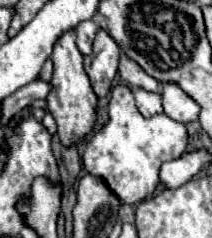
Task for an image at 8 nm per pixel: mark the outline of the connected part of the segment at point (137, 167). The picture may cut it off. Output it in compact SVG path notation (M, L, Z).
M117 84L111 90L109 122L99 130L83 154L83 164L89 174L101 176L105 182L157 182L163 162L175 160L185 152L187 130L185 124L171 120L167 114L143 118L135 106L133 92Z

